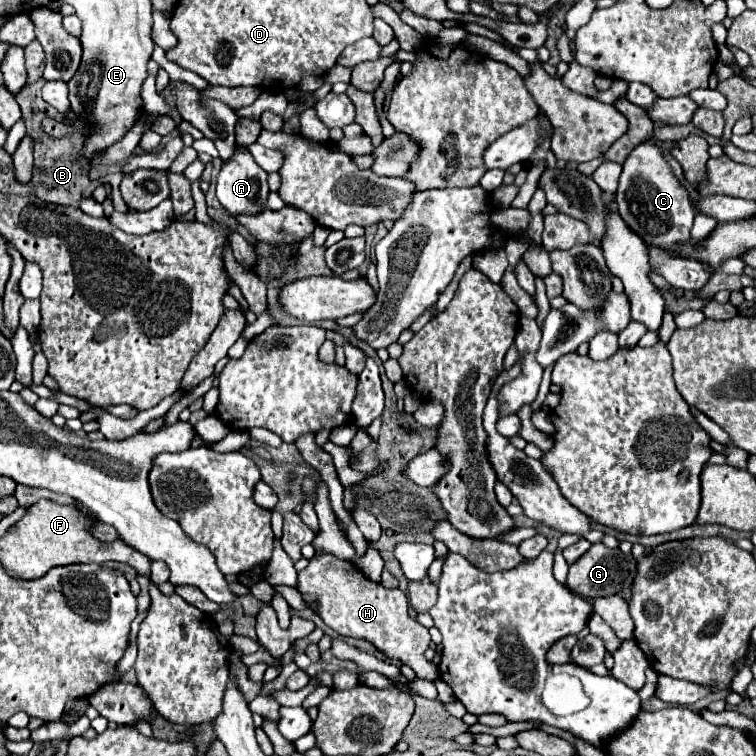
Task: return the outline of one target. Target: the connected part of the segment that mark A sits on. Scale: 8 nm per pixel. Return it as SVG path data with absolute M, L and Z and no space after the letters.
M236 146L218 174L216 196L220 204L234 216L256 214L262 210L268 192L268 172L252 162L252 154L244 146Z

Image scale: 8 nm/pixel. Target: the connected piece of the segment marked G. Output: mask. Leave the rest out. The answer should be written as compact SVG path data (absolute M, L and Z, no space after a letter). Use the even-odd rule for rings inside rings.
M602 542L592 544L588 554L584 554L580 560L576 560L570 570L568 570L568 580L566 586L572 588L574 592L582 594L582 596L610 596L610 594L618 594L620 592L620 582L622 582L622 590L632 586L632 580L636 576L636 560L630 554L624 554L622 550L612 550L608 546L604 546Z

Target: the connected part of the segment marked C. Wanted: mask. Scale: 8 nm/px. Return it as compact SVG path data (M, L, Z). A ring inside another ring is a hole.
M654 138L638 144L624 162L616 204L624 222L628 222L628 226L632 226L632 230L636 230L636 234L640 234L640 238L650 246L680 246L690 240L694 210L690 206L688 192L672 174Z

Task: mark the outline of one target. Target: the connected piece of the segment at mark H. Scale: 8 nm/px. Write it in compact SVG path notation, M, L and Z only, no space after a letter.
M316 552L310 564L298 572L298 590L308 608L318 606L318 616L334 632L372 642L388 660L410 666L418 678L438 678L438 666L424 658L424 652L430 646L428 628L410 618L408 598L402 590L386 590L382 584L376 584L358 572L352 562L326 552Z

